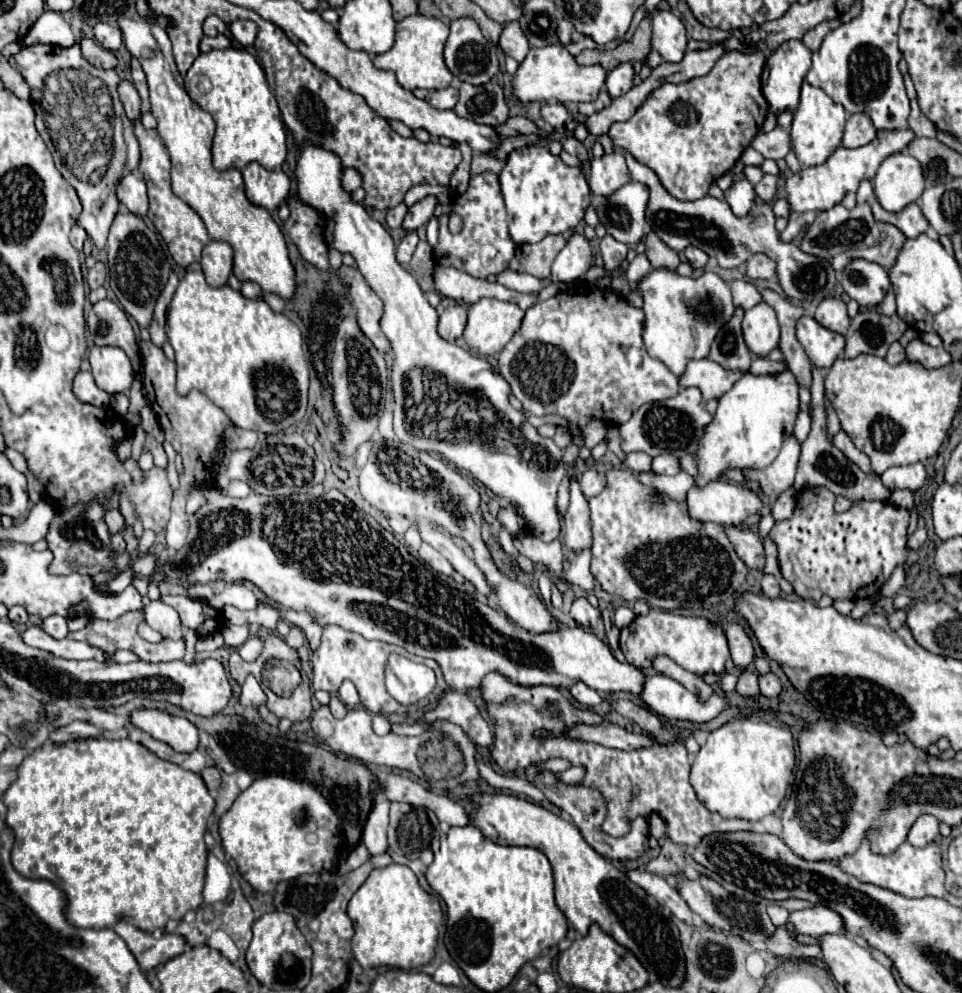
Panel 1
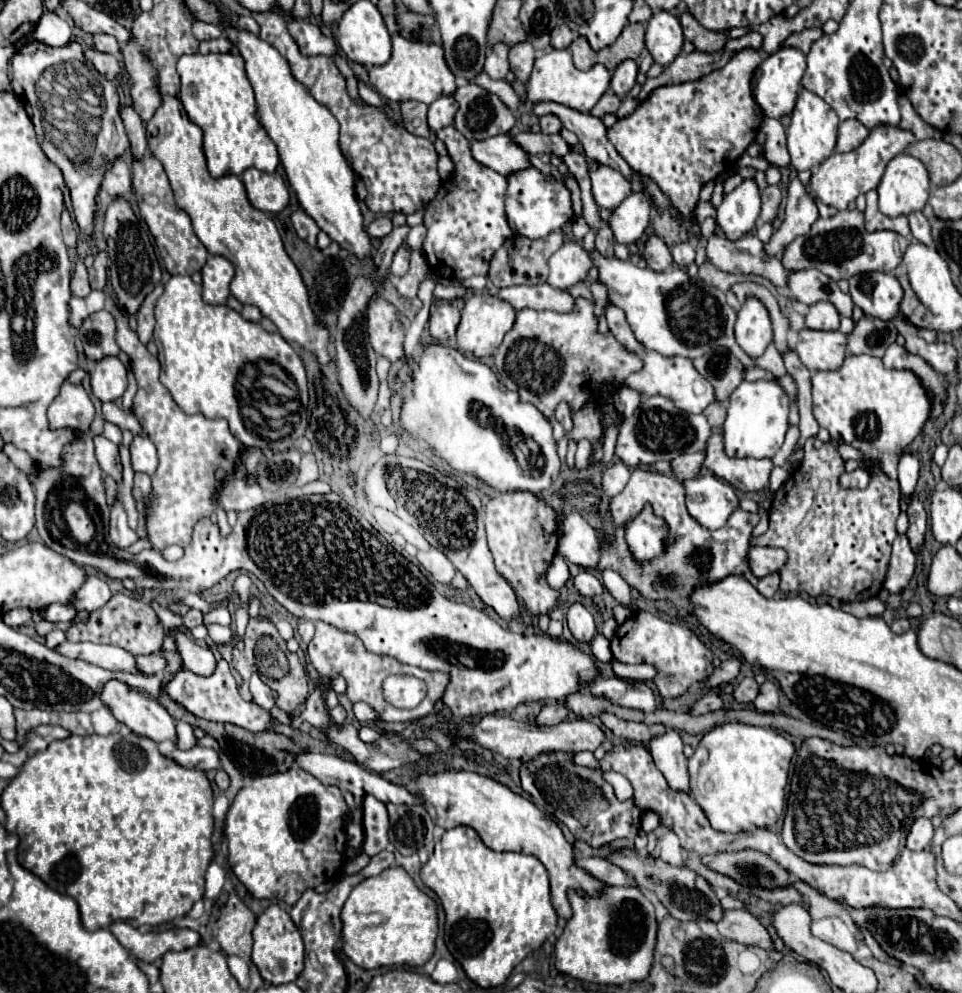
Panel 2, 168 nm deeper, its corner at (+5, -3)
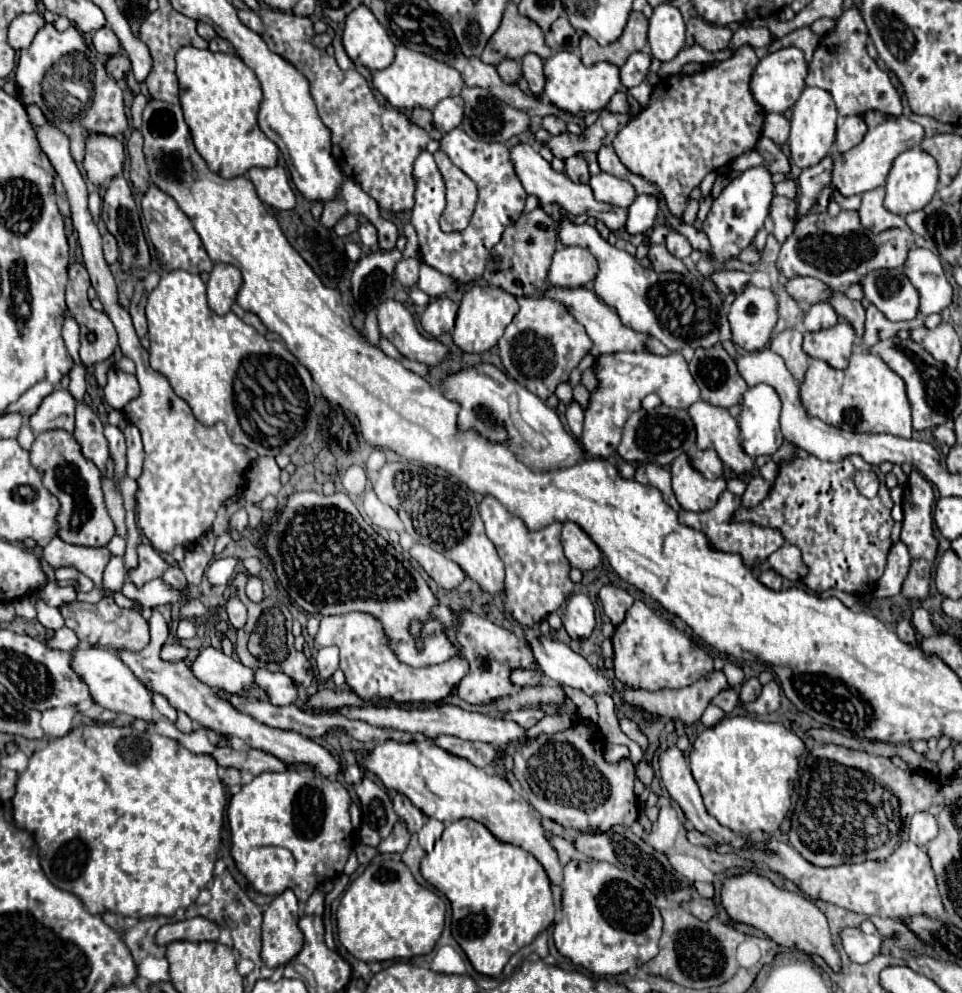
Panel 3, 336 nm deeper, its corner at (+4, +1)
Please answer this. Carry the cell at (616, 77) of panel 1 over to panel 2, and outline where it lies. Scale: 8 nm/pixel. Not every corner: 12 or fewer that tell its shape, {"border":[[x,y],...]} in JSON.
{"border":[[625,60],[611,76],[611,90],[621,98],[635,86],[637,62]]}

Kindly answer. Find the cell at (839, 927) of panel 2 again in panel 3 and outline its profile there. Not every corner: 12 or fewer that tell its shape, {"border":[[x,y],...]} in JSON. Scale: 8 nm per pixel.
{"border":[[846,928],[842,946],[852,962],[880,954],[882,936]]}

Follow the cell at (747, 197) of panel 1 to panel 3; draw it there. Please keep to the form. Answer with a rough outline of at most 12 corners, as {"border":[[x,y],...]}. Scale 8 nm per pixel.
{"border":[[748,168],[712,202],[710,254],[732,260],[764,226],[774,184]]}

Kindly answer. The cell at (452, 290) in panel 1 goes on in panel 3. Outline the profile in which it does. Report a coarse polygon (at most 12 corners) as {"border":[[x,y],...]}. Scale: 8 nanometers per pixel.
{"border":[[548,288],[594,342],[592,356],[650,352],[592,290]]}

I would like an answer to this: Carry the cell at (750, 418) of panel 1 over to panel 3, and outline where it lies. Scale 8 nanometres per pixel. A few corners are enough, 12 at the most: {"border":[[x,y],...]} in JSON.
{"border":[[768,384],[744,392],[738,418],[748,456],[782,444],[780,398]]}

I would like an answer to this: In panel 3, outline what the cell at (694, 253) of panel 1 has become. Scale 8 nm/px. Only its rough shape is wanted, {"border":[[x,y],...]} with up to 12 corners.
{"border":[[676,230],[666,236],[666,248],[676,258],[692,252],[688,242]]}

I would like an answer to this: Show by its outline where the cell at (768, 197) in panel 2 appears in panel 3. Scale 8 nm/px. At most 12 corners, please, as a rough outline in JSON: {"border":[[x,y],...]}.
{"border":[[774,196],[774,236],[784,242],[798,222],[796,200]]}

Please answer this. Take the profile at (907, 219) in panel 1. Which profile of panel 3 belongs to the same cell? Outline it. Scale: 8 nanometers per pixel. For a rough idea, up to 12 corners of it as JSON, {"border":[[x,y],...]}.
{"border":[[884,188],[862,194],[862,226],[874,234],[908,228],[904,218],[882,206]]}

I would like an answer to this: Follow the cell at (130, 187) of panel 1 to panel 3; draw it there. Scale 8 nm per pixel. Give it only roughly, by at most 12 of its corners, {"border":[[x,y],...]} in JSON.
{"border":[[88,134],[82,166],[100,186],[122,174],[124,144]]}

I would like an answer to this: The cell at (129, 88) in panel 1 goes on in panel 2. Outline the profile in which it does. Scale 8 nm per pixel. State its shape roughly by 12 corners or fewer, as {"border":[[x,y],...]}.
{"border":[[133,106],[121,108],[135,158],[145,156],[145,128]]}

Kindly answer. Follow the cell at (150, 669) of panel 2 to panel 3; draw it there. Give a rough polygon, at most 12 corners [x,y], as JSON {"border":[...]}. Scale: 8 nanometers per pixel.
{"border":[[164,644],[160,658],[168,662],[184,660],[188,648],[182,644]]}

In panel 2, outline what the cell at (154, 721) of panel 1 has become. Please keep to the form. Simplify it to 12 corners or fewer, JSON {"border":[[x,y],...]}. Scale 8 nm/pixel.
{"border":[[111,680],[103,702],[131,732],[177,742],[171,714],[145,692]]}

